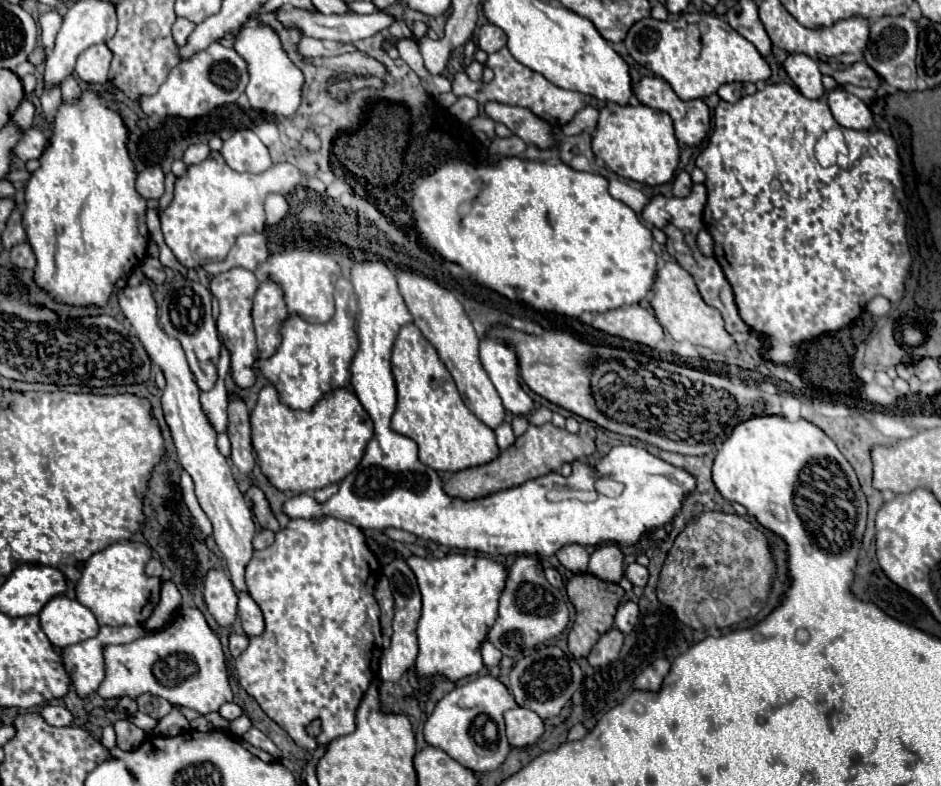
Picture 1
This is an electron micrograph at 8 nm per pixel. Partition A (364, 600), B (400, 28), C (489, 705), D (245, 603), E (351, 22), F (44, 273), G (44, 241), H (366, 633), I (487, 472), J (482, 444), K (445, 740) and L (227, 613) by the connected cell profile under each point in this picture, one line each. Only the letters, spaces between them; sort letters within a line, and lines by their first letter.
A H
B
C K
D
E
F G
I
J
L

